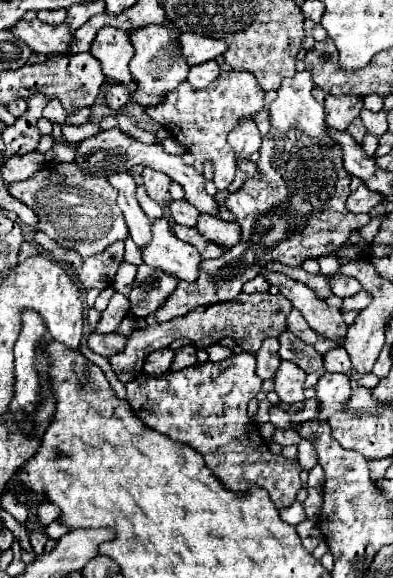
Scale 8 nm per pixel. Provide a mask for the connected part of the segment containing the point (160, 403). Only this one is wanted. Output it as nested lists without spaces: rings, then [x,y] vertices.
[[[234,354],[222,362],[204,362],[162,378],[140,374],[132,382],[120,382],[112,366],[102,368],[118,398],[126,398],[136,416],[152,430],[166,434],[176,442],[184,442],[198,450],[206,466],[233,492],[247,492],[249,484],[258,484],[270,492],[270,500],[278,510],[294,504],[296,492],[302,488],[296,460],[270,452],[258,428],[248,422],[246,404],[262,390],[262,378],[256,374],[254,354]]]

